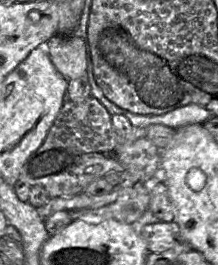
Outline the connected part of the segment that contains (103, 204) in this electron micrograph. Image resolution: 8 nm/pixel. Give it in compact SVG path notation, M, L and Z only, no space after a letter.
M136 183L133 187L121 188L119 184L113 191L102 196L88 195L81 192L73 197L51 198L43 206L37 208L39 216L44 220L56 212L64 212L72 221L84 220L99 223L106 219L114 219L121 223L133 224L149 209L150 194L144 184Z

